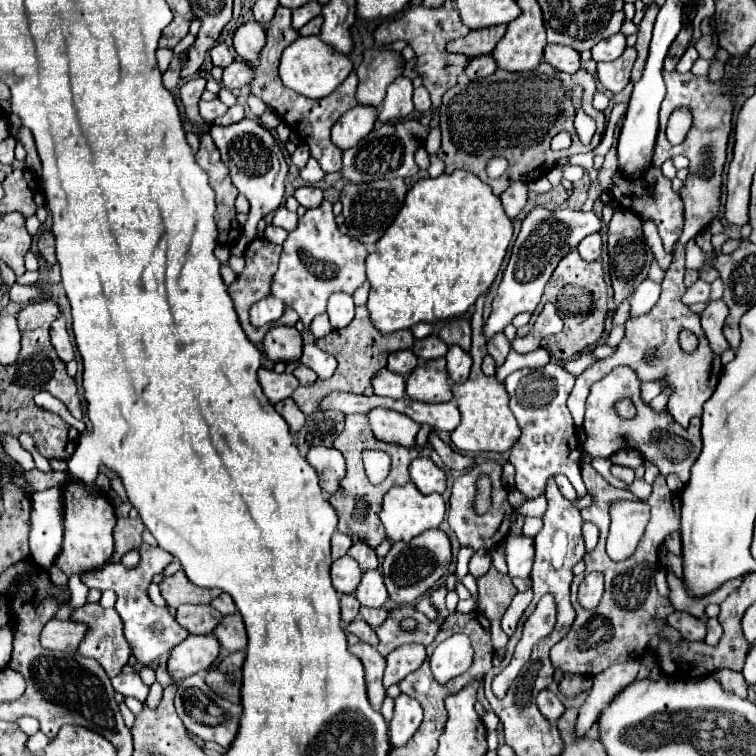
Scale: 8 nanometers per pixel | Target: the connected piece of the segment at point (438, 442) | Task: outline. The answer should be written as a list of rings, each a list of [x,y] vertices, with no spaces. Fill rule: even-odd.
[[[430,431],[430,435],[428,435],[428,443],[434,447],[434,451],[440,455],[440,459],[444,461],[444,465],[446,465],[448,469],[464,471],[464,469],[468,469],[468,467],[474,463],[472,457],[462,455],[462,453],[454,451],[452,447],[448,447],[448,445],[436,435],[436,431]]]

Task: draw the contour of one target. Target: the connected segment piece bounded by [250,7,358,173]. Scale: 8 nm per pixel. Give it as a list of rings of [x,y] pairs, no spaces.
[[[278,7],[274,19],[268,23],[268,41],[260,53],[260,65],[254,69],[254,79],[252,79],[250,89],[252,89],[252,95],[260,97],[274,111],[278,109],[278,115],[282,117],[282,121],[286,121],[290,125],[290,129],[298,135],[298,139],[310,147],[310,155],[320,163],[322,171],[334,173],[342,165],[342,151],[340,151],[340,147],[334,147],[334,143],[330,139],[330,129],[336,123],[336,119],[342,117],[344,111],[352,109],[358,103],[356,101],[358,77],[352,71],[346,77],[346,81],[342,83],[342,87],[338,87],[338,91],[334,91],[334,95],[328,95],[320,101],[304,97],[304,95],[284,87],[284,83],[280,81],[280,75],[278,75],[278,63],[280,63],[280,55],[282,55],[284,47],[290,45],[296,37],[298,37],[298,31],[292,27],[292,11],[286,7]]]

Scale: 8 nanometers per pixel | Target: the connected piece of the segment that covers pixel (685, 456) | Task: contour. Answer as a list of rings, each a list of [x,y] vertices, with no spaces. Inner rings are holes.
[[[616,367],[610,375],[594,383],[586,401],[586,415],[582,427],[588,435],[582,445],[582,451],[590,457],[610,457],[620,449],[638,449],[646,461],[654,463],[660,469],[660,475],[668,477],[670,473],[674,473],[680,477],[682,483],[688,483],[690,467],[698,459],[702,447],[700,433],[692,435],[690,429],[684,429],[680,423],[672,419],[668,409],[654,411],[648,403],[640,399],[640,379],[634,375],[630,367]],[[622,397],[630,397],[638,409],[632,421],[620,419],[614,411],[614,403]]]

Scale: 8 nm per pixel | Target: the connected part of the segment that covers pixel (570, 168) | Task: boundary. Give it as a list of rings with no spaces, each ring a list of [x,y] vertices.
[[[566,163],[564,165],[558,165],[558,167],[562,170],[563,177],[571,182],[577,182],[584,176],[585,170],[580,166]]]

